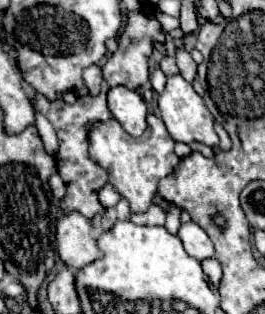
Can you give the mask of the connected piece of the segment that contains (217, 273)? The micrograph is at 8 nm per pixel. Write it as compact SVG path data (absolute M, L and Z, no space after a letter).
M216 258L204 260L204 262L202 262L202 270L204 270L204 274L208 276L210 284L212 284L214 288L218 288L218 286L220 286L220 280L222 280L222 268L220 268L218 260L216 260Z

